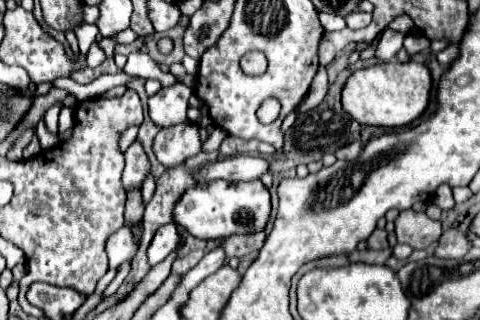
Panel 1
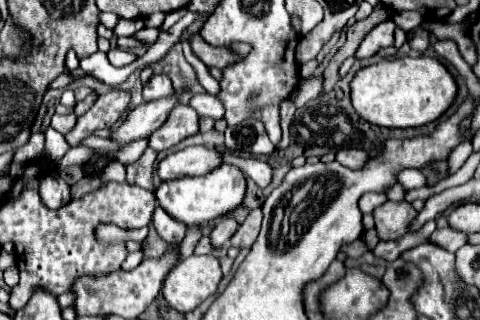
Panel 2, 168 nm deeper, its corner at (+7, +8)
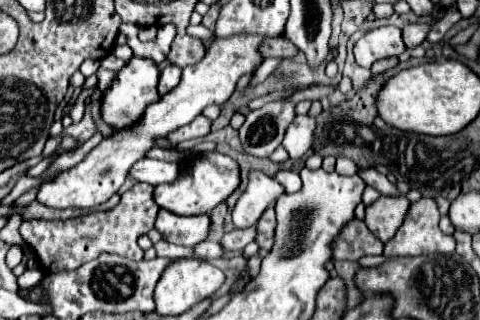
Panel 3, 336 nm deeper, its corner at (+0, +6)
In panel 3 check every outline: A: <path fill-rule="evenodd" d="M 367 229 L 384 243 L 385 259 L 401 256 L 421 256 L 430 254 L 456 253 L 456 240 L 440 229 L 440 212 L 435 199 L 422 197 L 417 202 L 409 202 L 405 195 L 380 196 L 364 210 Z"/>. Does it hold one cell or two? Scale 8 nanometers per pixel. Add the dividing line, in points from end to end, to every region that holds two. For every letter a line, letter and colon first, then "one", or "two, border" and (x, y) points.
A: two, border (411, 203), (396, 232), (384, 243)

